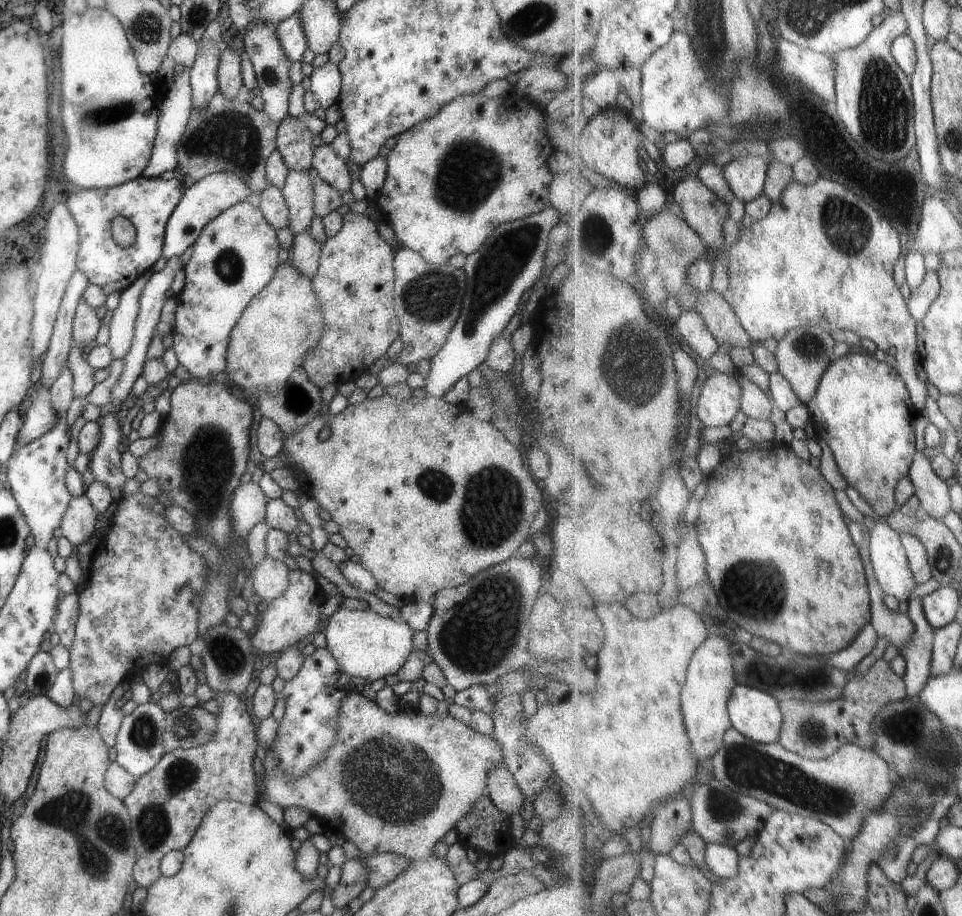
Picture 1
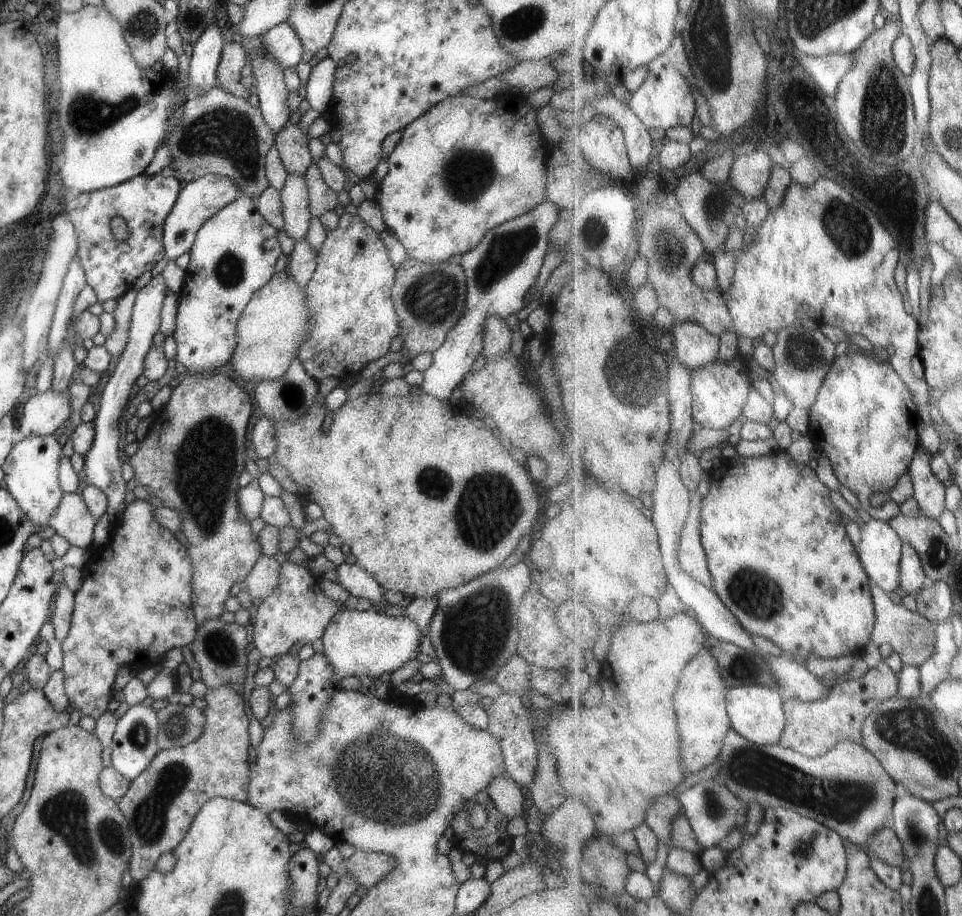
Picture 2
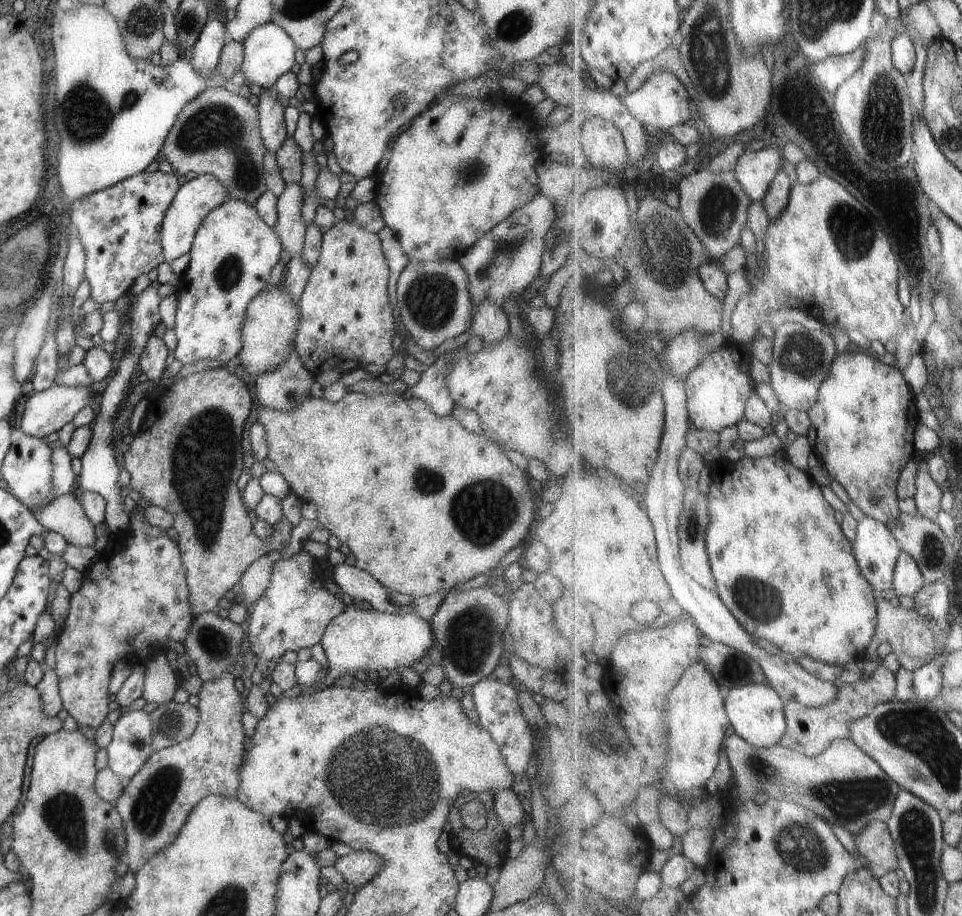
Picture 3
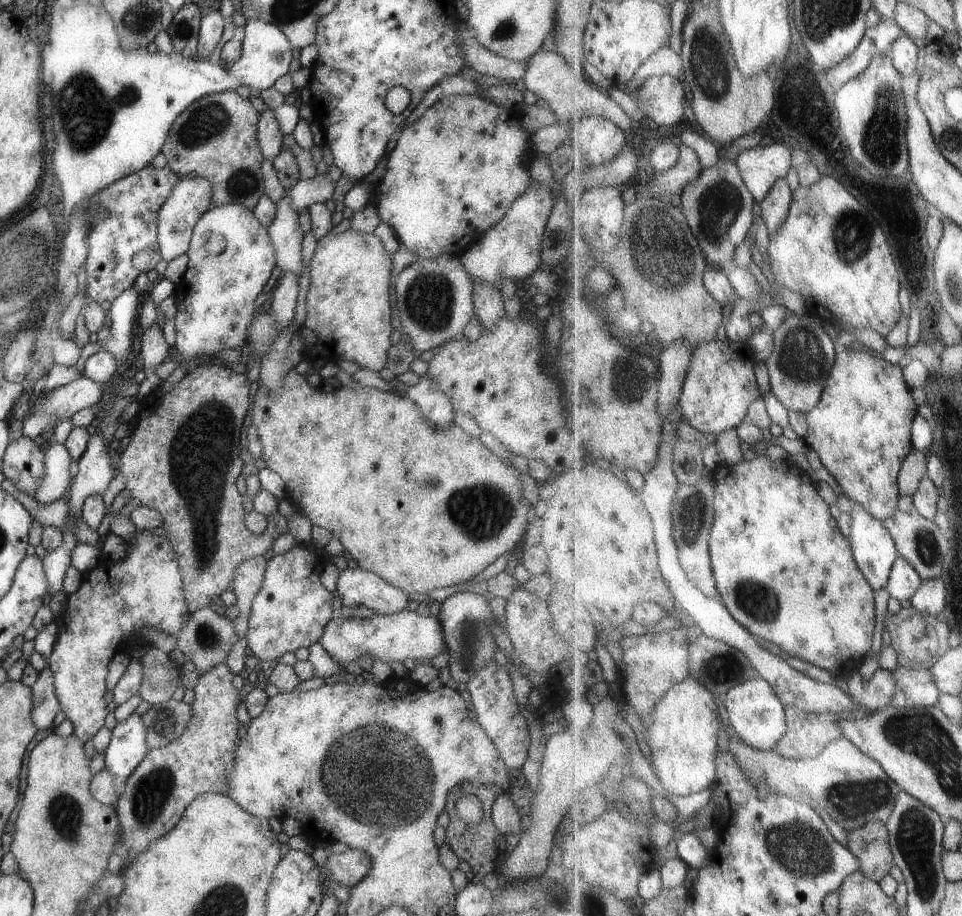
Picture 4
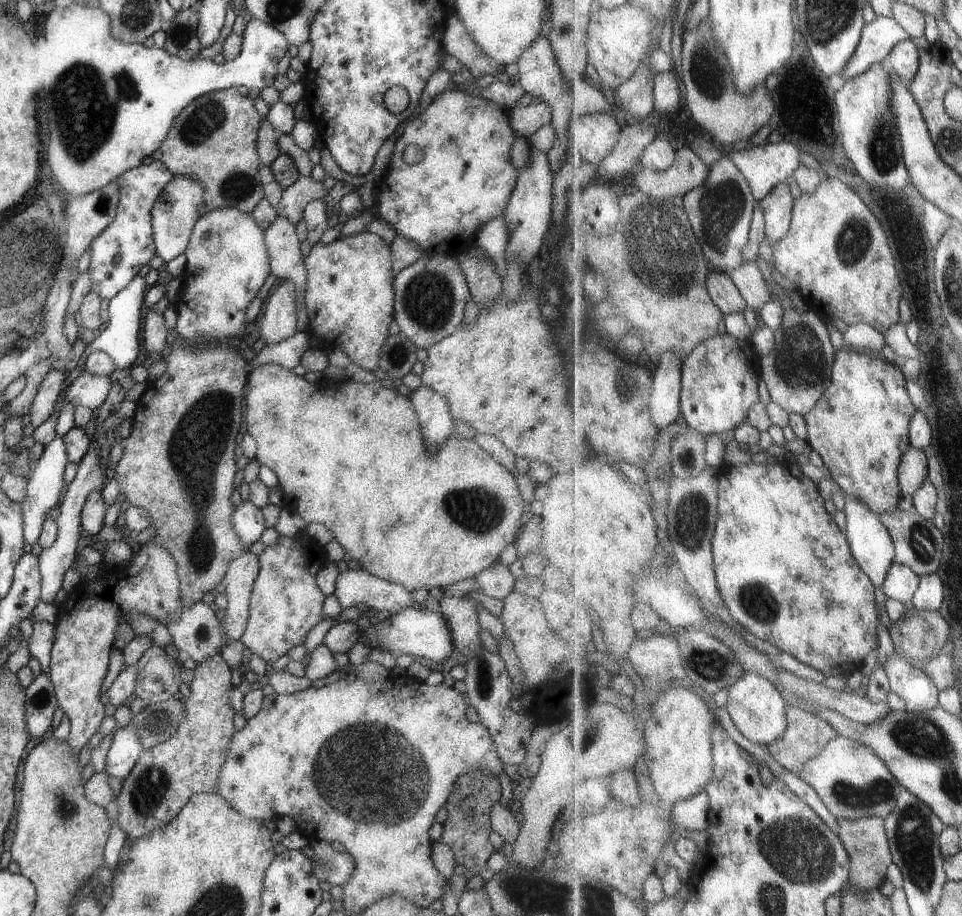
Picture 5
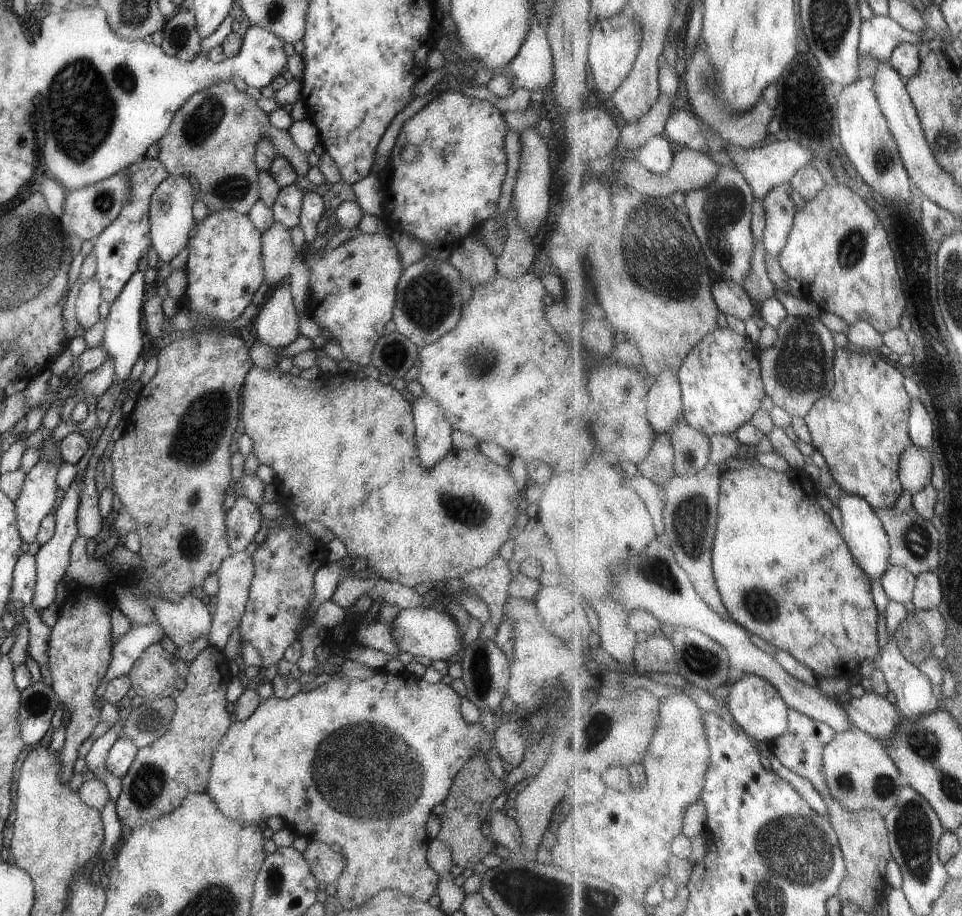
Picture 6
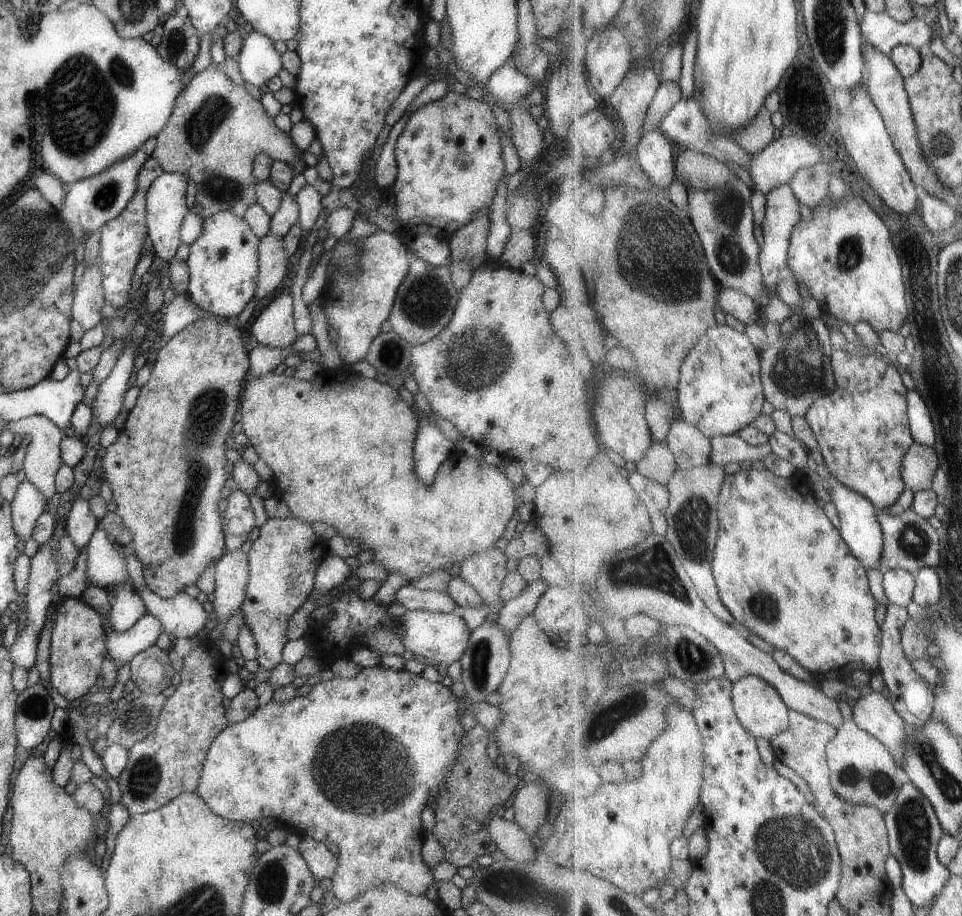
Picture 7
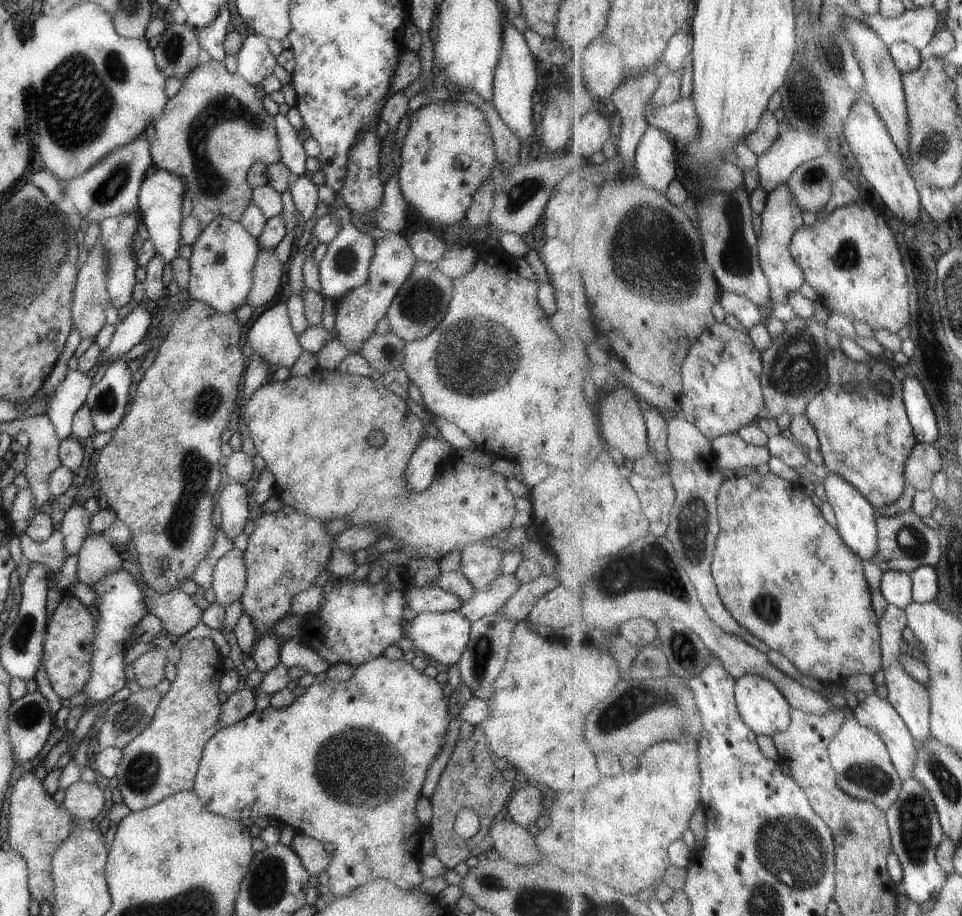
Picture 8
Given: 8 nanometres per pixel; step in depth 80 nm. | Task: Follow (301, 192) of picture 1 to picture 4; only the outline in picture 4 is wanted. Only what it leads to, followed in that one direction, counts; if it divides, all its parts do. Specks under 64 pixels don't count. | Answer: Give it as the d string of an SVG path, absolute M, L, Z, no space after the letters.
M285 194L275 206L274 219L266 229L274 248L276 265L282 274L291 271L299 277L303 271L300 253L303 234L298 223L298 214L292 209L290 198Z

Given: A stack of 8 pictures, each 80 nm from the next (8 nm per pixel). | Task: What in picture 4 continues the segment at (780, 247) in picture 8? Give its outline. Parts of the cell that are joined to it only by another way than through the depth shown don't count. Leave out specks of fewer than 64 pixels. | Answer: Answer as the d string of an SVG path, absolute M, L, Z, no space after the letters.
M781 178L773 186L764 202L760 203L762 218L765 220L770 234L777 233L784 227L784 223L788 221L792 203L791 188L789 188L787 180Z

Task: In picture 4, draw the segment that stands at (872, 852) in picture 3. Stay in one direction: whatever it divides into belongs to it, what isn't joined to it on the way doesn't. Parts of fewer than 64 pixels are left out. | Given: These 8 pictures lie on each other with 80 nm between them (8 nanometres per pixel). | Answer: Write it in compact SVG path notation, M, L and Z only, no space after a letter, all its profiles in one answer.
M869 821L865 826L847 832L848 847L860 859L860 870L879 883L896 865L888 842L888 826L881 821Z

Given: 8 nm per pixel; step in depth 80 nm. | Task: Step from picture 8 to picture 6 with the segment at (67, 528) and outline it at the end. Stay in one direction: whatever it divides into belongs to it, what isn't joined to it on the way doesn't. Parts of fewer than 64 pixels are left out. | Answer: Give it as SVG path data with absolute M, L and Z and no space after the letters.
M87 479L78 500L76 525L79 537L97 538L101 533L101 516L97 507L98 494L93 481Z

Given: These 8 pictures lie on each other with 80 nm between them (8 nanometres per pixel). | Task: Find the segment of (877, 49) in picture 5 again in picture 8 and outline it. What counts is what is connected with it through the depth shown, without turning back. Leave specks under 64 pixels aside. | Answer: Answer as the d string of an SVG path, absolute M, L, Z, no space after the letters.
M918 7L905 11L899 18L890 19L880 12L862 16L862 21L890 48L895 43L912 44L918 51L930 48L933 38L943 25L933 7Z

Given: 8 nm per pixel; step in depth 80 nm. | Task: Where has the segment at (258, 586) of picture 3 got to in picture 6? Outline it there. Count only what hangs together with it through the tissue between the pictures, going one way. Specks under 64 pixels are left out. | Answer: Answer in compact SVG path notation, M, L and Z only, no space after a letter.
M246 550L232 552L221 561L220 567L215 572L218 578L217 602L215 603L215 613L212 616L206 640L209 645L213 645L220 651L223 649L223 646L225 646L229 634L233 632L233 628L240 624L240 618L243 614L245 603L247 602L248 588L253 573L253 561L251 560L251 555Z

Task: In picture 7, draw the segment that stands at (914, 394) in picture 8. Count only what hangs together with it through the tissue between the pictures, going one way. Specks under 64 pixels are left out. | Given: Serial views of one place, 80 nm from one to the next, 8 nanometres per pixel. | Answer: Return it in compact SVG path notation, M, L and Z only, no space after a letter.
M917 392L907 394L910 429L917 443L931 447L935 444L935 426L931 414Z

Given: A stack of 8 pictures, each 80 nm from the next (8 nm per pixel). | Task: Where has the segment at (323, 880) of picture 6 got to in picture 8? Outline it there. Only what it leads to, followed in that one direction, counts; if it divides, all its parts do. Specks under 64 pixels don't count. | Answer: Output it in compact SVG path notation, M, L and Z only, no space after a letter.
M302 833L293 835L289 848L299 857L308 874L316 877L319 872L326 870L332 859L331 854L327 853L323 848L322 842Z

